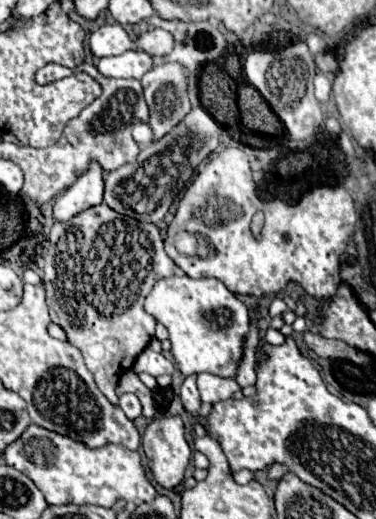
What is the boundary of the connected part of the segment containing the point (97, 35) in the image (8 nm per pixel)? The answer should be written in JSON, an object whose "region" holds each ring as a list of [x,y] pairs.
{"region":[[[102,25],[96,31],[92,31],[88,45],[94,57],[108,57],[132,49],[134,41],[130,39],[122,25]]]}

